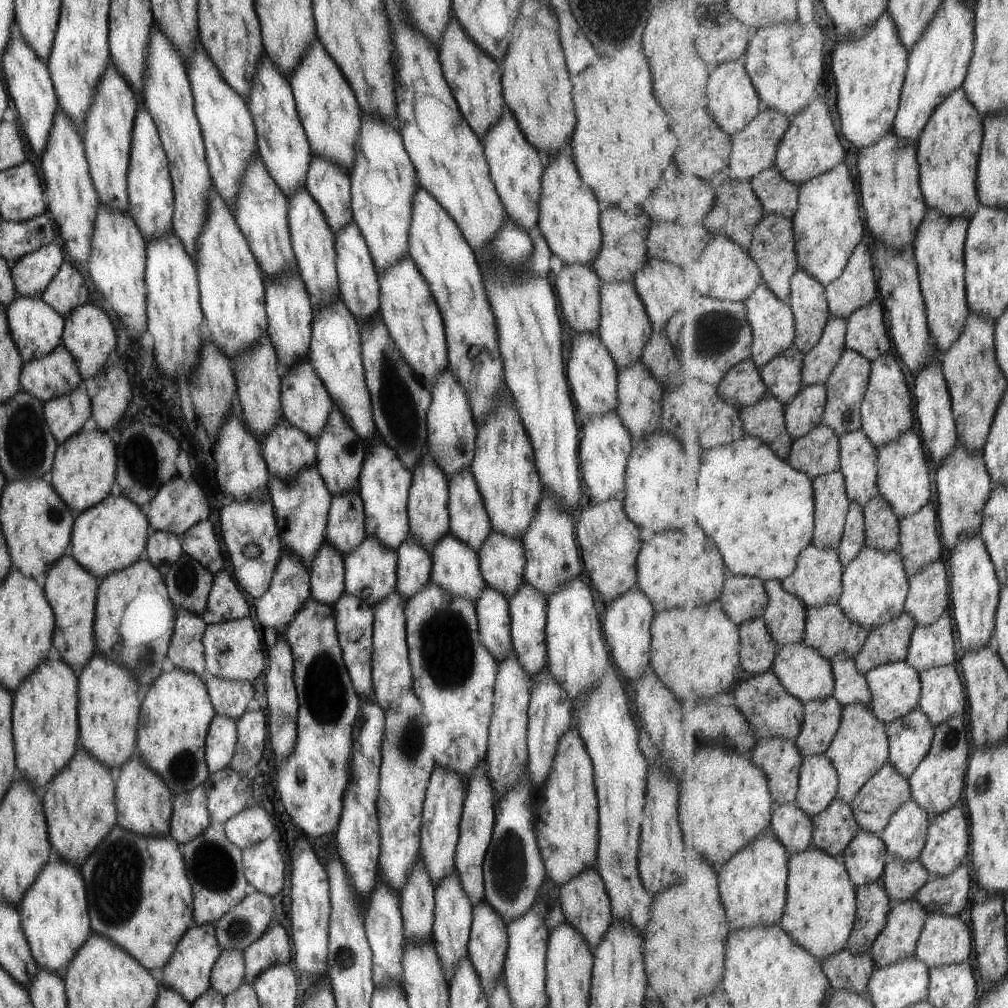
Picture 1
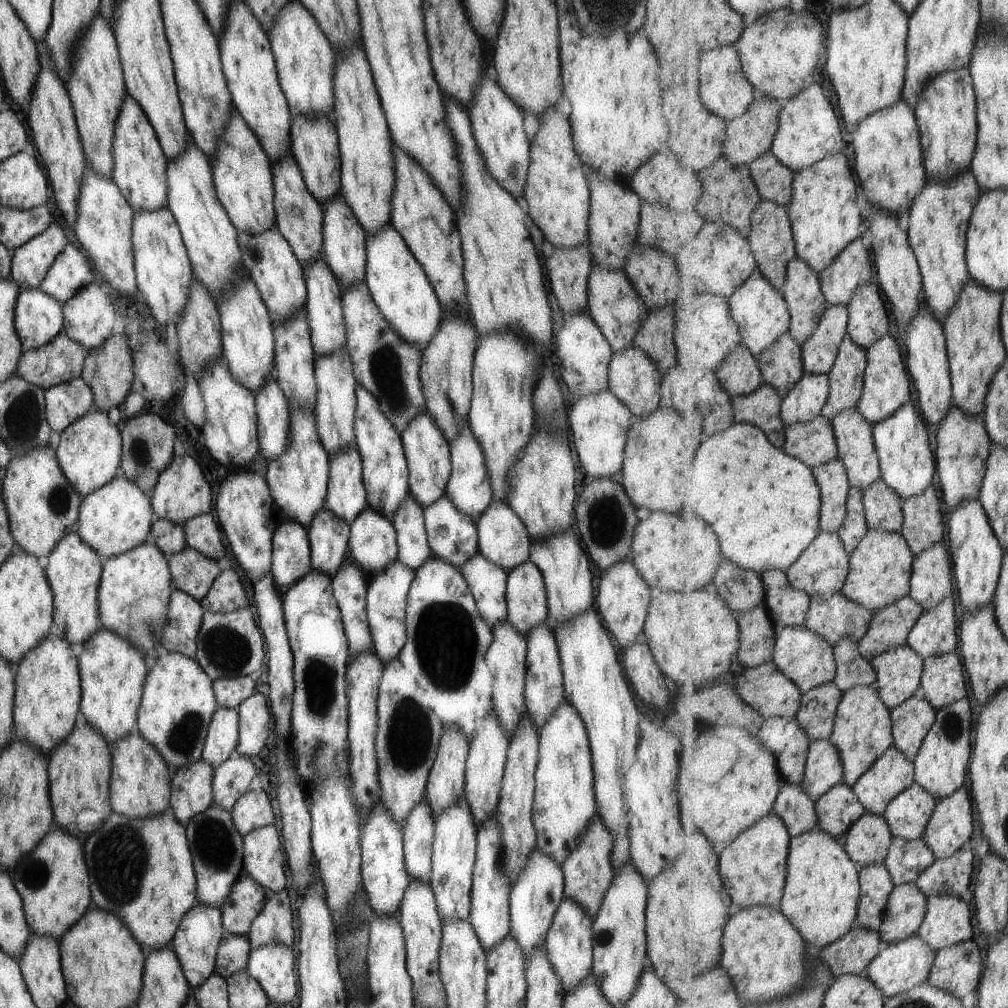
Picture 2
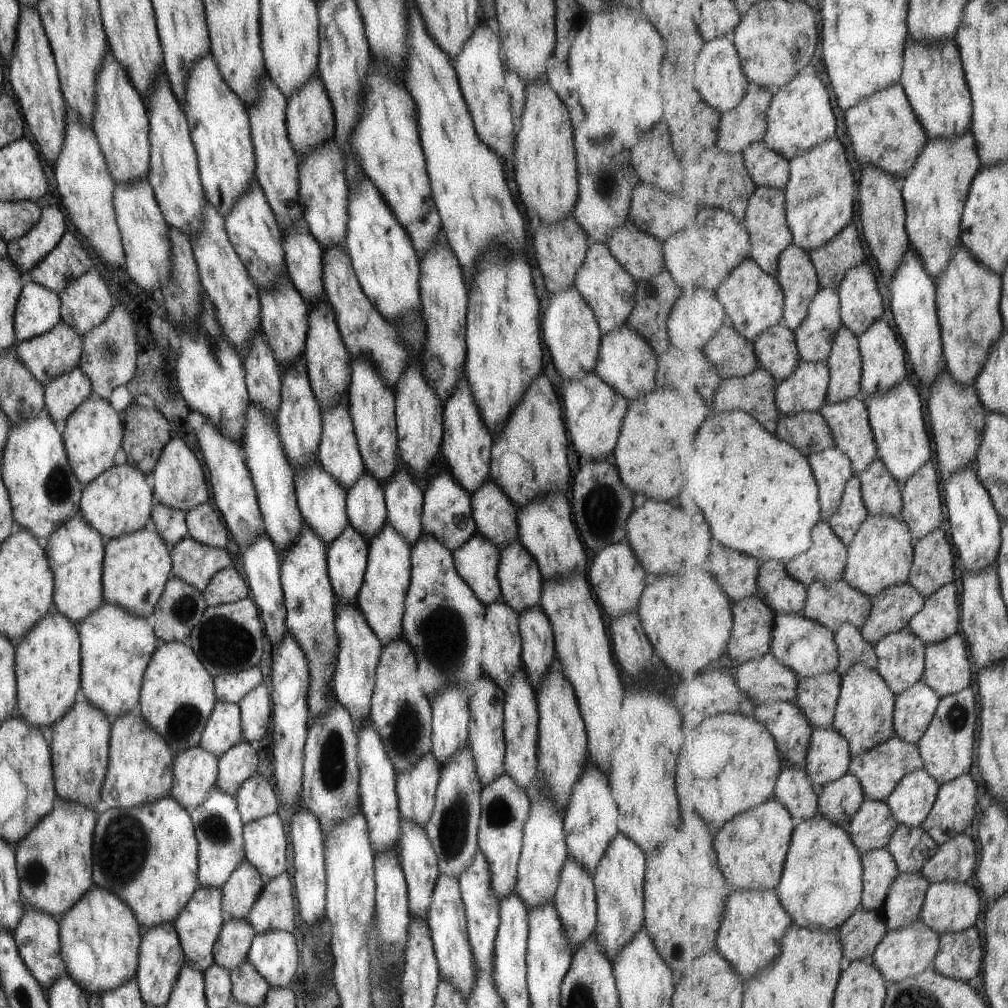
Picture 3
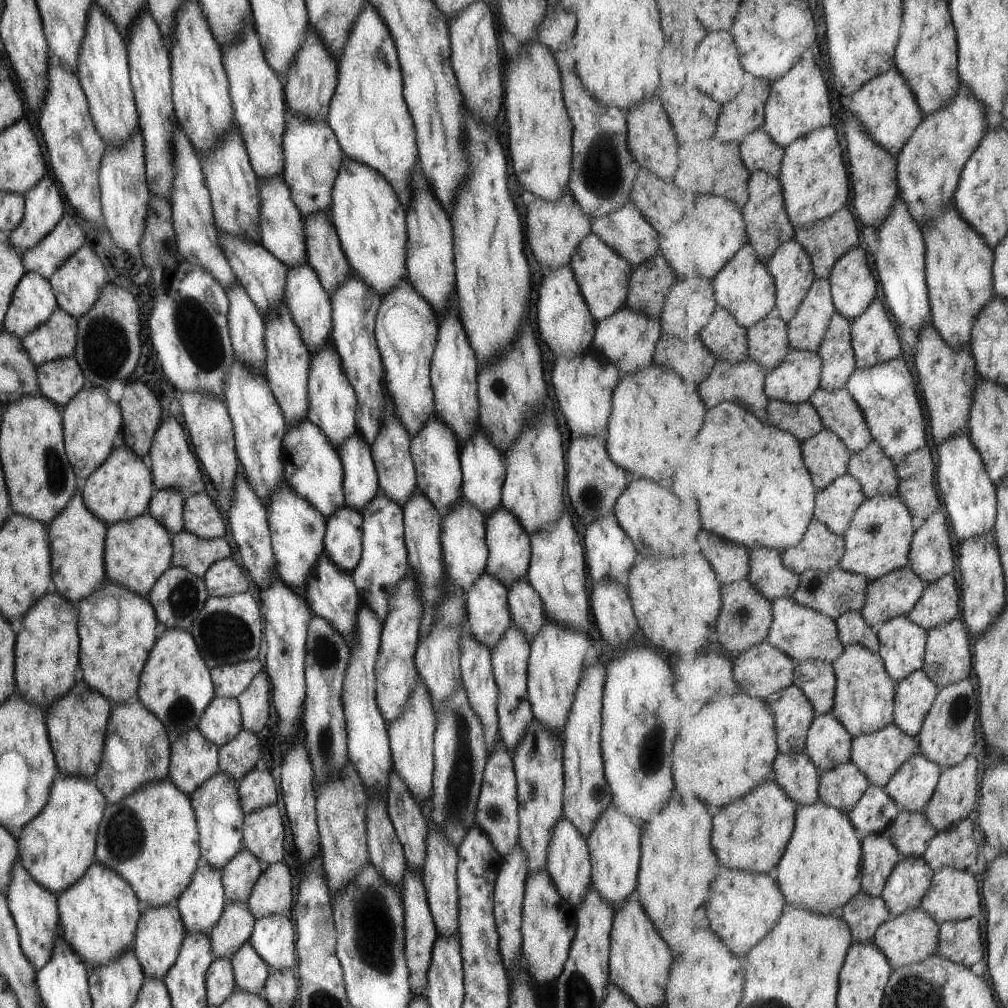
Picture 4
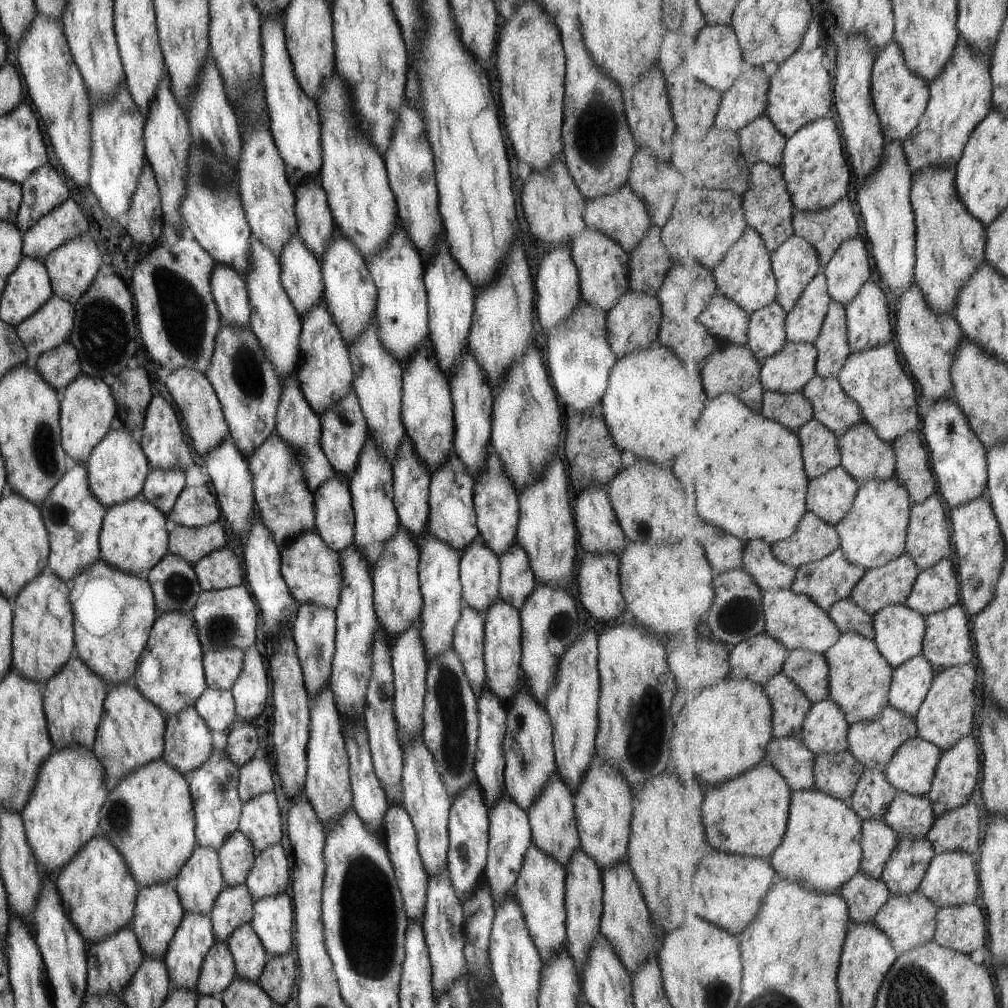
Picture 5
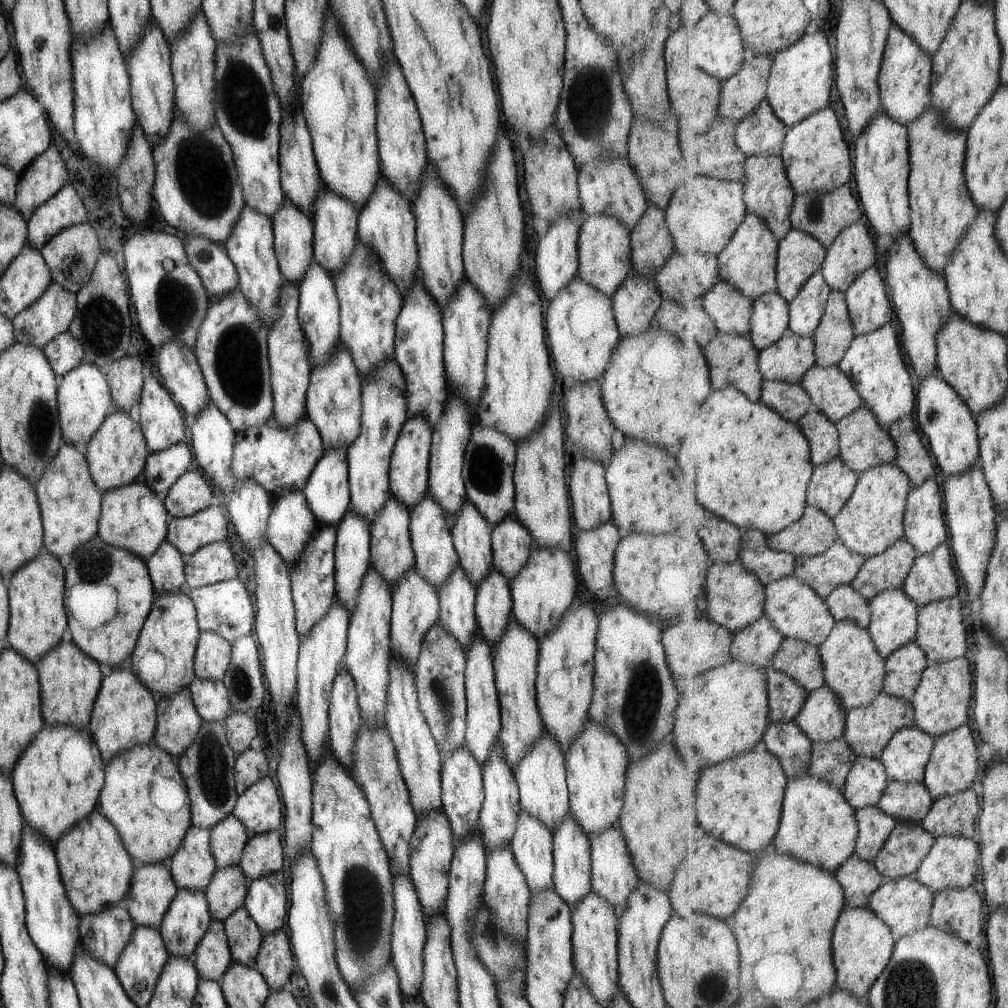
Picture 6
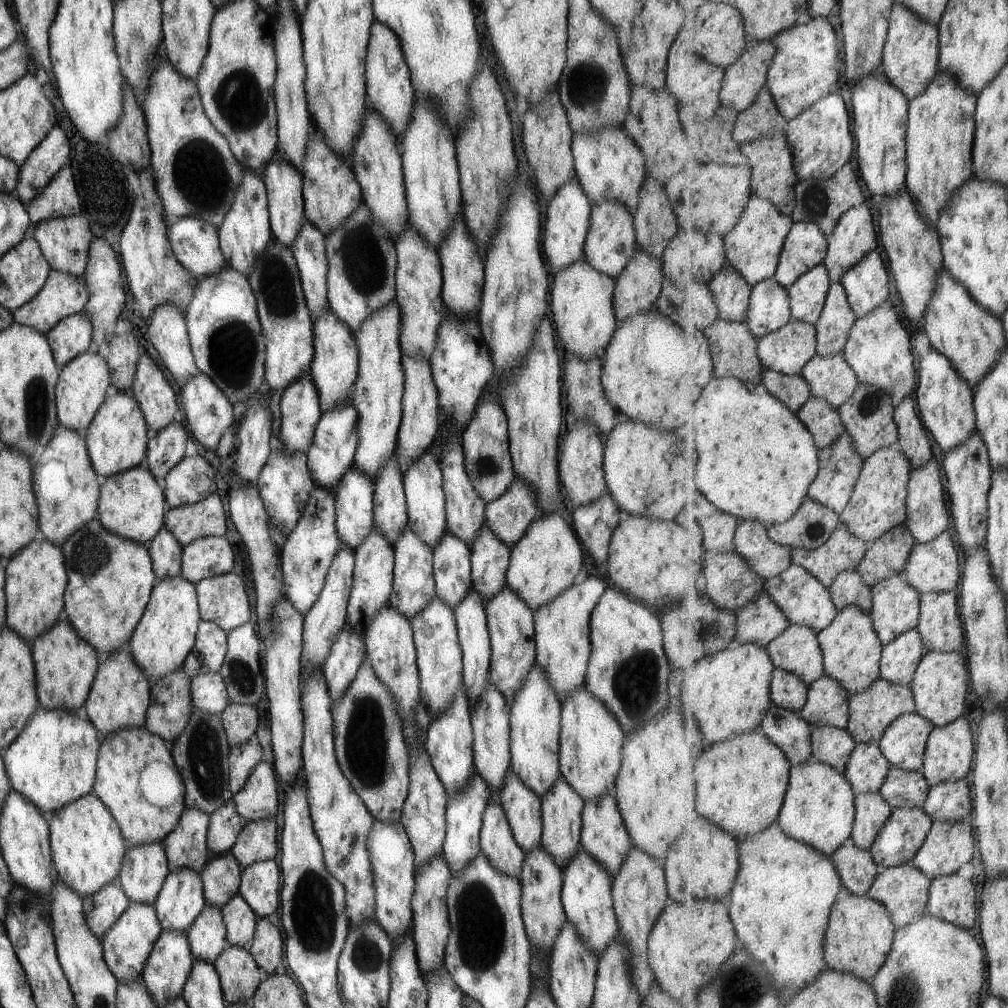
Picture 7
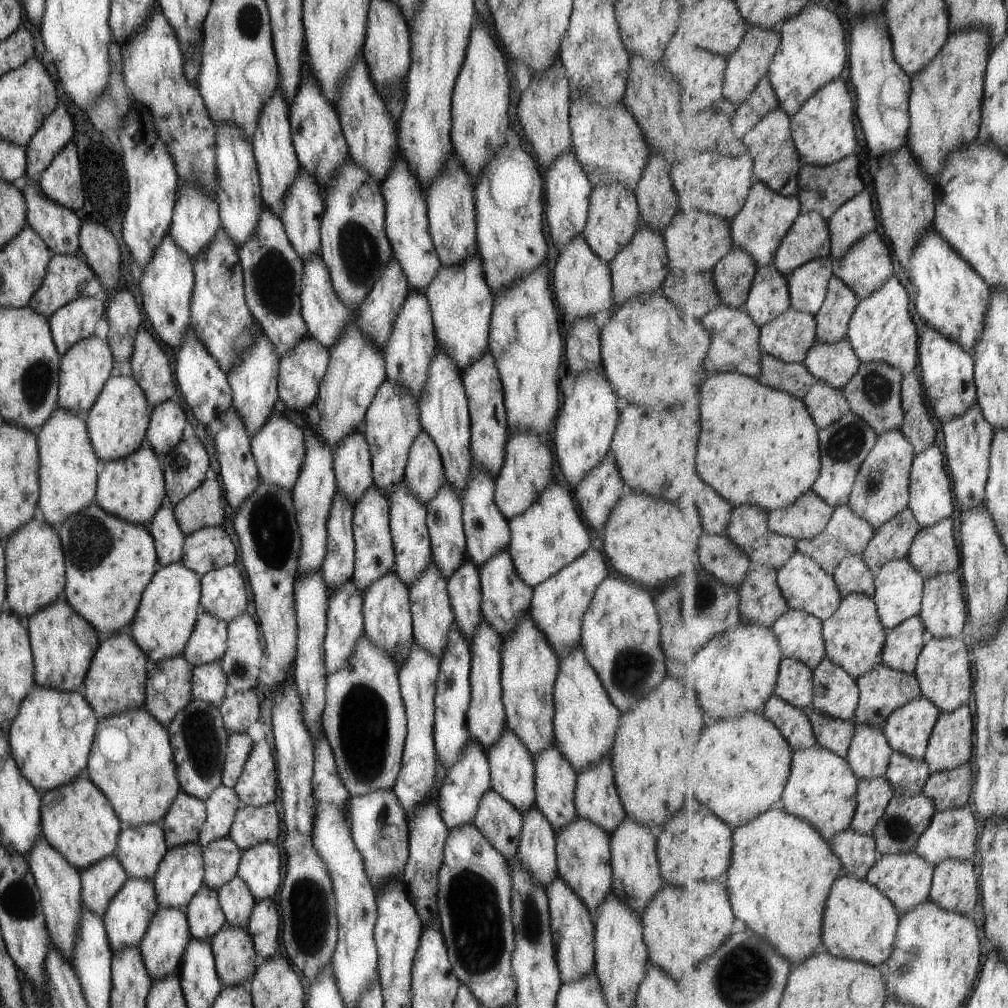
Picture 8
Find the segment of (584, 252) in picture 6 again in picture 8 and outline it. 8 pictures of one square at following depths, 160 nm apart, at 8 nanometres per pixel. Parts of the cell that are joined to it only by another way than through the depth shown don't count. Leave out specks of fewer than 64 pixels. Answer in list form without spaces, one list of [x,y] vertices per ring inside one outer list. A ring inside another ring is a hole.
[[[609,183],[592,187],[588,196],[586,221],[582,228],[587,246],[604,262],[609,264],[615,253],[632,239],[639,225],[638,208],[634,191],[622,184]]]

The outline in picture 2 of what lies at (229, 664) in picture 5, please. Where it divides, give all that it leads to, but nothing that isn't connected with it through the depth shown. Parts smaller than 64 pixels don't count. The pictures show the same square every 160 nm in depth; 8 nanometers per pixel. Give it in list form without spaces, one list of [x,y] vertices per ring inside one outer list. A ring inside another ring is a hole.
[[[255,675],[219,678],[212,682],[216,705],[225,709],[237,709],[255,693]]]

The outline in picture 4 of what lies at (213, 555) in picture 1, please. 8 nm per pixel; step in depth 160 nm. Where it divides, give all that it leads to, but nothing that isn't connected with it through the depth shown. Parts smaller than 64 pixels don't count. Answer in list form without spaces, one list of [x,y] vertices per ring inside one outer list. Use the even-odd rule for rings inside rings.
[[[209,490],[187,497],[182,504],[183,529],[202,539],[218,539],[225,534],[222,506]]]

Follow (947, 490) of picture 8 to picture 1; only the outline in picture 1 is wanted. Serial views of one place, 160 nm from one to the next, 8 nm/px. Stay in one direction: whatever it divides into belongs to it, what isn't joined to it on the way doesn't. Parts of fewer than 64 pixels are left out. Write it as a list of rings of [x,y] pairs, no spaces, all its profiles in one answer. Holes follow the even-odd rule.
[[[941,559],[910,578],[910,594],[905,610],[914,616],[919,625],[928,627],[935,624],[950,610],[949,604],[952,604],[949,602],[949,578]]]

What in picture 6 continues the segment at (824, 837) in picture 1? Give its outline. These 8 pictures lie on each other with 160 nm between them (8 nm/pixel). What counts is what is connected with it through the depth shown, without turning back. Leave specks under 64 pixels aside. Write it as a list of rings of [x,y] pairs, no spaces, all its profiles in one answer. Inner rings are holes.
[[[844,740],[813,743],[810,774],[843,792],[858,756]]]

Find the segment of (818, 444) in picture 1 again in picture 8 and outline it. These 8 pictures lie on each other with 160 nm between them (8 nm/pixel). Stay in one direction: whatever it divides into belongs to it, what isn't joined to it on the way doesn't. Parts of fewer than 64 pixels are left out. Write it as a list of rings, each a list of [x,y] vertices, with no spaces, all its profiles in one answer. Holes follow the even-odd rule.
[[[771,355],[763,356],[762,372],[761,384],[788,392],[801,400],[819,381],[804,363],[789,364]]]

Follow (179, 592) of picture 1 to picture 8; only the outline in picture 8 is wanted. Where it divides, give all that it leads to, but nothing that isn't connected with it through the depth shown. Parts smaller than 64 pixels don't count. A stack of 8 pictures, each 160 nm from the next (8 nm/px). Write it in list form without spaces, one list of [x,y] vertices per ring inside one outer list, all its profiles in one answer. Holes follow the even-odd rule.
[[[218,478],[205,480],[193,492],[184,496],[173,512],[184,535],[190,535],[203,527],[218,527],[223,522],[225,506],[224,490]]]

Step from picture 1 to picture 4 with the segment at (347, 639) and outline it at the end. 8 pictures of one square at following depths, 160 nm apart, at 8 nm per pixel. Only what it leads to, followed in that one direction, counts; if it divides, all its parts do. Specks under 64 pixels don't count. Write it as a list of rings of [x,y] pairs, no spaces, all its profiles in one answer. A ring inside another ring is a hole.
[[[339,507],[327,518],[324,528],[323,550],[330,561],[349,573],[359,562],[362,551],[361,515],[347,507]]]

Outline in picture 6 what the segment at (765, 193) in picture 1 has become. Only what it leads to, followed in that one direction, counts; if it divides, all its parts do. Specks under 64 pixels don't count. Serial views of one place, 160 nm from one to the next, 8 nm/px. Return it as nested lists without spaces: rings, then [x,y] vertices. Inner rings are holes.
[[[765,99],[755,112],[737,123],[736,141],[747,157],[779,156],[783,152],[789,131],[788,126]]]

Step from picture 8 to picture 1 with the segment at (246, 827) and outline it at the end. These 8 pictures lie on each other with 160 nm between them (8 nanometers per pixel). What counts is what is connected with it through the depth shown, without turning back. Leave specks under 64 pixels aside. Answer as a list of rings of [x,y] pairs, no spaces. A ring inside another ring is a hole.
[[[273,920],[257,940],[242,950],[242,955],[244,982],[251,986],[256,975],[269,965],[287,965],[291,948],[289,948],[289,938],[283,925]]]

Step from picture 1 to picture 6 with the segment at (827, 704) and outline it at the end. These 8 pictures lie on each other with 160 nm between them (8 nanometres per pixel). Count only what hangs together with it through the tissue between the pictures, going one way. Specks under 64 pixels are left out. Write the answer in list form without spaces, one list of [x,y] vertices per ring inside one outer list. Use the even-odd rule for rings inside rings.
[[[797,637],[786,638],[773,667],[799,681],[807,692],[818,691],[826,685],[820,647]]]

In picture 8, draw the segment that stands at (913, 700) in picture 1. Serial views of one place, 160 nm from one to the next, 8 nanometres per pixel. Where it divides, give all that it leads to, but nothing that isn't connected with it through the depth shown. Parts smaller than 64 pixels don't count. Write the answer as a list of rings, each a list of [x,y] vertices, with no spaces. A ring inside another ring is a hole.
[[[907,559],[888,562],[875,575],[876,595],[874,601],[886,632],[891,632],[911,617],[920,616],[924,599],[925,578]]]

